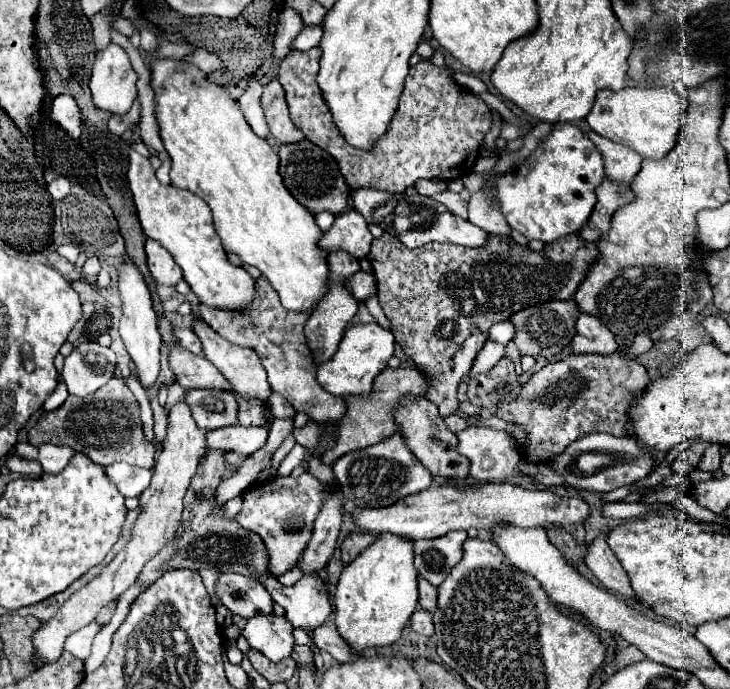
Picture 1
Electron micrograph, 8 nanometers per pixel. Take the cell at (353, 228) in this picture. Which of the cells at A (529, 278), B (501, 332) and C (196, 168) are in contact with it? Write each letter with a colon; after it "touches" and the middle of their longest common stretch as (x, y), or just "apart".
A: touches (370, 247)
B: apart
C: touches (322, 246)

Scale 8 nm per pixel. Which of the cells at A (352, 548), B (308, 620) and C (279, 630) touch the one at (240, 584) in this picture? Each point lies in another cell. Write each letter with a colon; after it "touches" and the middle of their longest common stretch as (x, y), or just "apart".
A: apart
B: touches (267, 590)
C: touches (259, 614)

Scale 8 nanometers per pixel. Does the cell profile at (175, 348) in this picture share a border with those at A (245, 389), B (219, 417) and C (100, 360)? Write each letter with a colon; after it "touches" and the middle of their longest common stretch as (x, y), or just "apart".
A: touches (219, 372)
B: touches (210, 388)
C: apart

